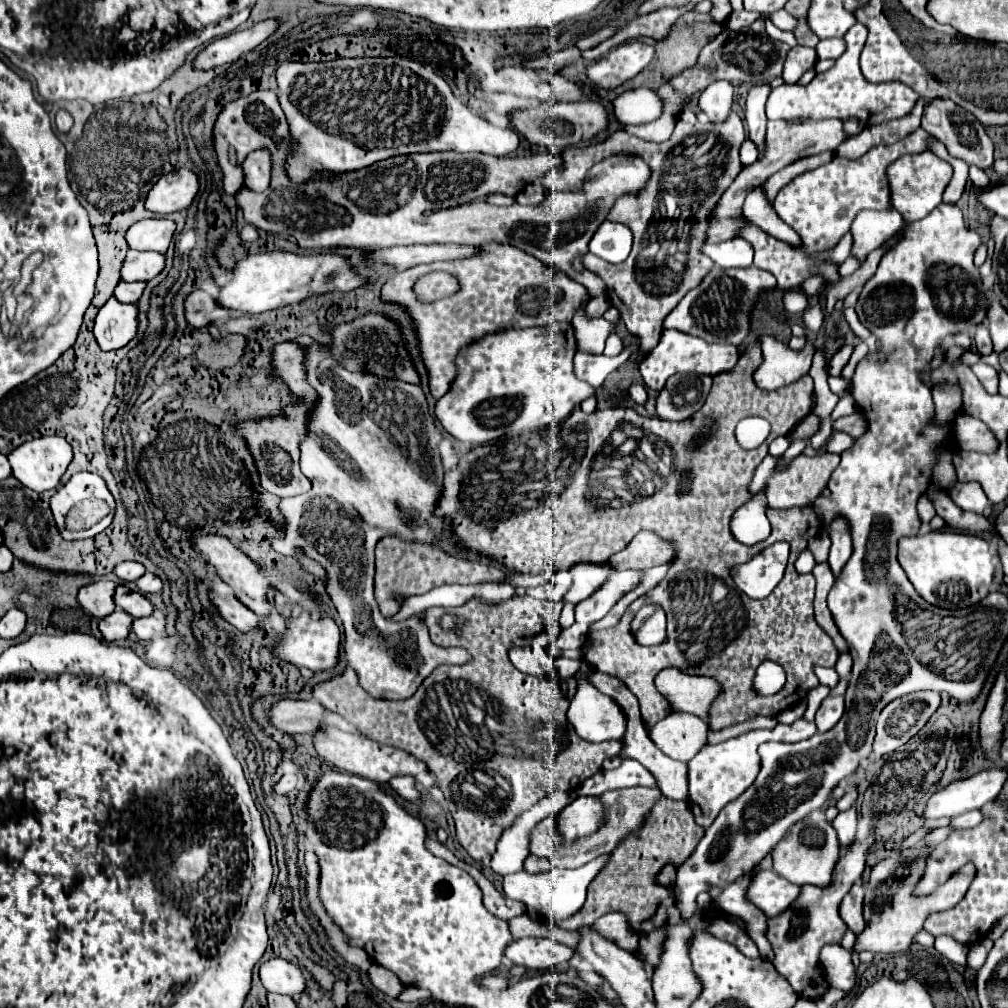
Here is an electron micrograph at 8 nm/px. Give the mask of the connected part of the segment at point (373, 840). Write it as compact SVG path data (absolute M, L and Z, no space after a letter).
M338 768L320 772L308 794L304 812L304 834L320 864L318 896L332 922L348 938L348 944L364 948L372 962L394 972L404 986L426 988L444 1004L472 1006L482 1000L484 992L474 980L500 966L504 948L510 942L510 930L504 920L492 916L484 908L480 888L468 872L426 850L424 824L402 810L394 796L384 792L376 782Z

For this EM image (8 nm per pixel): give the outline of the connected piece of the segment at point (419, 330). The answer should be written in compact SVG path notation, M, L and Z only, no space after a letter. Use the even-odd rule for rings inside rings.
M498 242L480 244L484 254L474 254L472 258L456 258L448 262L432 262L408 268L398 272L382 286L380 300L386 304L396 304L406 310L410 316L418 350L422 354L428 386L434 398L440 398L448 392L450 382L456 374L454 356L458 348L478 340L484 334L498 332L504 328L528 328L528 326L550 326L554 322L572 322L576 310L592 300L588 290L580 286L574 278L568 278L562 270L552 270L548 264L524 254L516 246L504 246ZM430 270L446 270L458 276L460 290L452 296L442 298L432 304L418 304L412 294L414 276L422 276Z

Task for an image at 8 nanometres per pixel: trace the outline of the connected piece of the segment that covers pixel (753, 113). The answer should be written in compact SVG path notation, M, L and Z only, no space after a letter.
M760 84L750 88L746 96L746 126L748 126L748 136L758 144L760 154L764 148L764 130L766 130L766 114L764 114L764 104L770 96L772 88L768 84Z

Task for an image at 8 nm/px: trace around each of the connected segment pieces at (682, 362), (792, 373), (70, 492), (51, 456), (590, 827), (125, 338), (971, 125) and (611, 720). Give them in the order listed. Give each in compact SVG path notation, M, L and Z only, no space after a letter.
M664 330L658 346L644 356L644 362L640 364L640 374L642 380L652 388L652 390L662 390L664 382L678 372L698 372L698 374L708 374L716 376L720 372L728 372L736 366L738 362L738 348L732 344L708 344L702 338L682 334L678 330Z
M760 336L764 362L754 374L754 382L760 388L774 390L796 382L800 376L808 374L816 346L812 340L804 344L802 350L792 350L788 344L774 340L772 336Z
M78 472L74 474L64 486L60 486L56 490L56 494L50 498L50 510L52 510L52 516L54 516L54 522L56 522L56 528L60 530L60 534L66 538L66 540L76 540L76 538L84 538L80 534L70 534L66 528L64 528L64 516L66 512L80 500L88 498L88 496L96 496L96 498L104 498L106 502L112 502L112 496L104 484L104 480L96 474L90 474L90 472Z
M42 436L14 448L8 460L18 482L34 492L44 492L60 484L72 460L72 448L60 436Z
M578 796L560 814L556 814L556 818L558 832L568 840L576 840L598 830L604 818L604 806L594 796Z
M110 298L98 312L94 324L94 338L102 350L116 350L126 346L136 334L136 304L120 304Z
M940 98L930 100L930 104L924 108L922 128L928 134L936 136L946 146L946 150L948 150L950 156L964 160L968 166L978 166L982 170L988 170L992 166L992 162L994 162L992 160L994 146L992 146L992 140L988 138L988 134L984 132L984 126L970 112L966 112L960 106L956 106L954 102L940 100Z
M582 662L580 670L576 672L576 680L578 680L578 692L570 702L568 708L568 722L572 724L574 732L588 742L604 742L604 740L616 740L620 744L624 744L624 732L626 732L626 716L620 710L620 706L616 706L616 702L612 702L612 698L608 698L606 694L598 692L592 684L588 684L586 676L592 672L592 666L588 666L586 662Z

